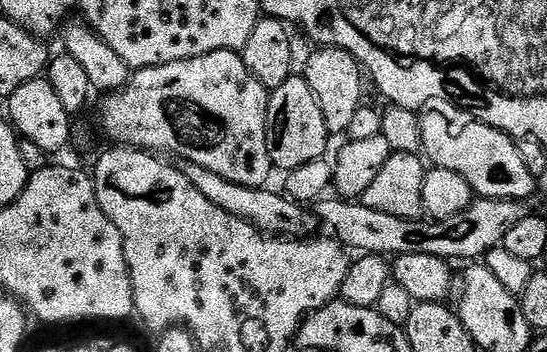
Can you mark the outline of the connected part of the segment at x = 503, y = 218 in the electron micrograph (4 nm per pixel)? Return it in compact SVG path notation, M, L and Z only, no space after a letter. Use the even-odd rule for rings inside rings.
M328 197L315 208L317 211L314 211L314 215L319 226L320 223L324 226L325 236L335 239L353 252L356 250L356 253L385 257L426 253L445 261L476 261L487 255L490 249L503 244L506 233L510 233L510 229L514 229L522 217L529 215L528 206L527 202L518 199L477 198L465 211L458 213L458 217L425 221L423 218L390 217L390 213L378 213L378 209L370 209L363 201Z

